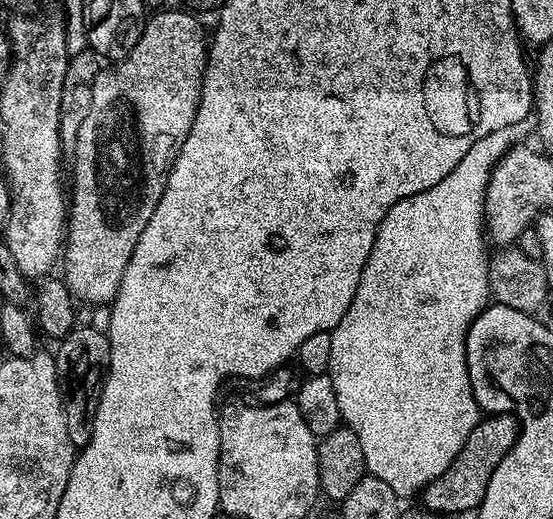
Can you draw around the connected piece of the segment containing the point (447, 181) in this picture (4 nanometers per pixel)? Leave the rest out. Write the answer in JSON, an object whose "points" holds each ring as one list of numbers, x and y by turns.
{"points":[[531,117,518,120,516,124,510,124,506,128,498,128,494,132,487,134,482,140,478,140,458,160,454,172,449,172,447,176,442,176,434,188,426,188,426,192,418,192,414,196,406,196,398,200,386,212,386,216,380,221,380,227,376,229,376,239,374,248,370,248,370,256,364,265,362,276,358,280,358,288,354,292,354,300,350,300,350,308,346,308,346,316,338,320,338,324,330,332,330,364,328,365,328,377,334,384,334,396,338,396,338,408,345,427,353,430,358,436,358,443,362,446,362,453,365,457,365,468,367,473,373,478,383,480,394,488,396,497,407,500,411,494,419,495,425,486,442,476,450,464,454,464,454,456,462,452,462,444,466,444,466,436,474,432,474,428,480,423,482,411,474,400,474,392,470,384,468,375,468,365,466,364,466,336,470,324,489,305,490,295,488,292,488,264,489,259,484,258,484,246,486,247,486,234,484,231,484,196,488,187,490,172,496,166,496,162,507,150,513,146,523,143,524,138,534,130,534,122]]}

